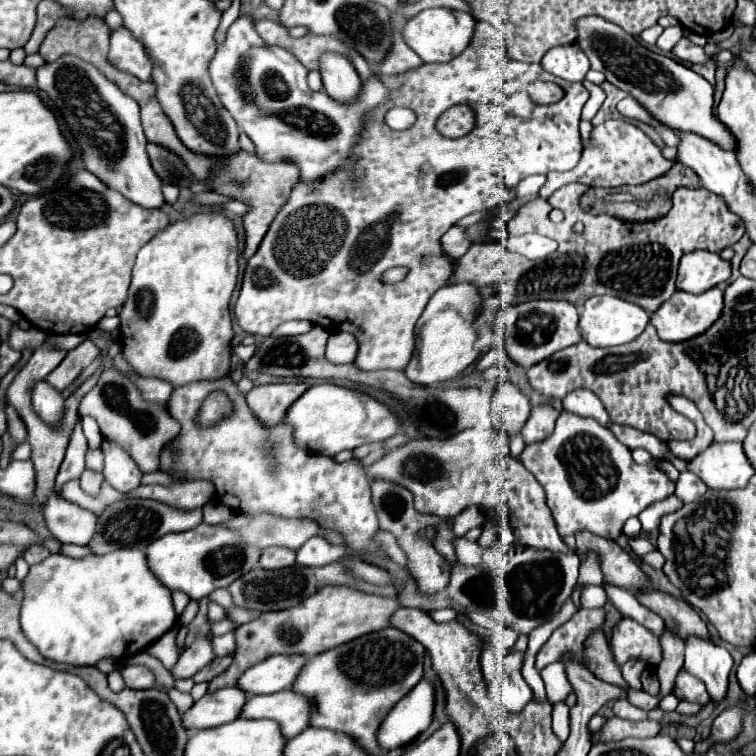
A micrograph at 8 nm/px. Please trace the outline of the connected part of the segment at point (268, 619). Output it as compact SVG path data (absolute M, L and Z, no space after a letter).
M324 587L316 595L310 595L296 607L284 609L284 611L270 611L262 613L258 619L240 625L236 635L236 653L232 665L210 681L208 691L216 691L222 687L234 687L238 677L252 667L256 661L262 661L276 653L298 653L298 655L318 655L318 651L326 651L332 647L338 647L340 643L352 641L354 637L360 637L364 633L380 631L390 625L390 617L400 609L398 599L378 597L378 595L366 595L356 589L348 587Z

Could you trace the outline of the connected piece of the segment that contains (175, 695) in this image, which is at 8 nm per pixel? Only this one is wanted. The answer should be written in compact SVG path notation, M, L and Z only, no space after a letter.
M170 689L170 691L166 691L168 695L170 695L170 699L172 699L172 703L178 707L178 711L180 713L184 713L188 707L192 707L192 703L194 703L194 699L188 695L188 693L180 693L178 689Z

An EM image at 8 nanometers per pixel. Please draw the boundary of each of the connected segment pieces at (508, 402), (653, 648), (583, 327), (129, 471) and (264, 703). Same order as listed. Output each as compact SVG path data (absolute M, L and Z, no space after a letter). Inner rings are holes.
M506 377L492 397L492 427L494 431L504 431L508 437L520 433L530 415L530 401L524 397Z
M622 619L618 623L610 639L610 647L614 653L614 661L618 665L624 665L624 661L638 657L656 667L662 659L662 647L658 639L632 619ZM618 643L622 643L622 649L618 647Z
M598 295L592 297L584 303L584 307L580 309L580 335L584 337L584 341L592 347L612 347L612 345L622 345L628 343L632 339L636 339L644 327L648 325L650 317L642 307L636 307L634 303L628 303L624 299L616 299L610 295Z
M104 439L102 443L104 453L104 477L106 481L120 493L130 493L142 485L142 471L136 467L134 459L124 453L122 447Z
M294 691L256 695L244 703L240 717L244 717L244 719L272 719L280 725L282 735L286 739L292 739L308 727L310 703L306 697L296 695Z

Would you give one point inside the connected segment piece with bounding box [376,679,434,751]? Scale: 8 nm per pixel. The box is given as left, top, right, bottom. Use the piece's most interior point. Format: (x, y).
(410, 717)

